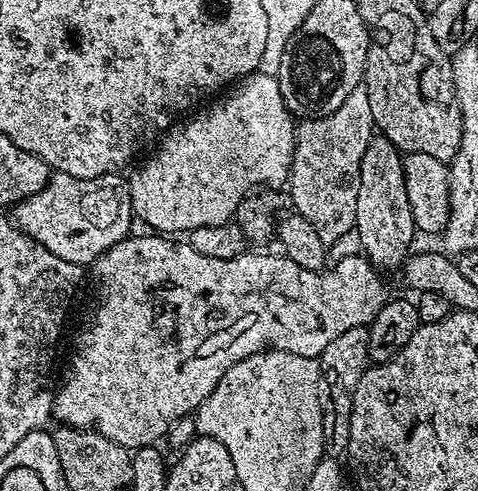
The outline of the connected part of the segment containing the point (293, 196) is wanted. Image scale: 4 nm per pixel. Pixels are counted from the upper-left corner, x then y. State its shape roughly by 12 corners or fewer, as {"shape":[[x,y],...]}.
{"shape":[[365,86],[299,122],[293,210],[320,241],[355,230],[360,161],[376,138]]}

